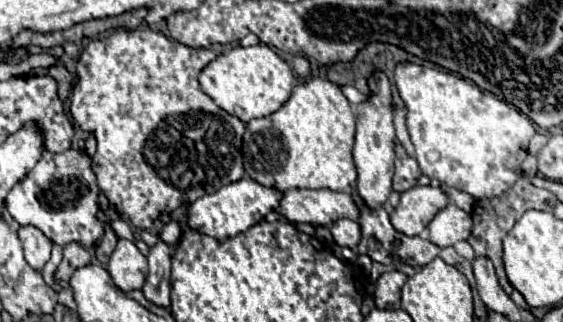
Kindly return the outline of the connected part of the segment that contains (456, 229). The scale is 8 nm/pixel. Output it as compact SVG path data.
M449 202L427 226L429 240L439 248L453 246L459 240L467 240L471 234L471 216L463 212L455 202Z

